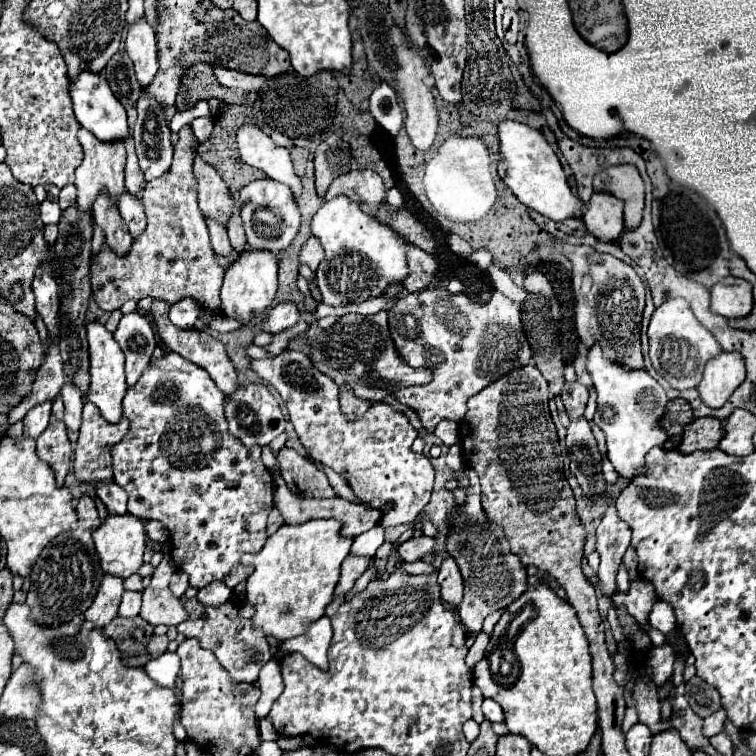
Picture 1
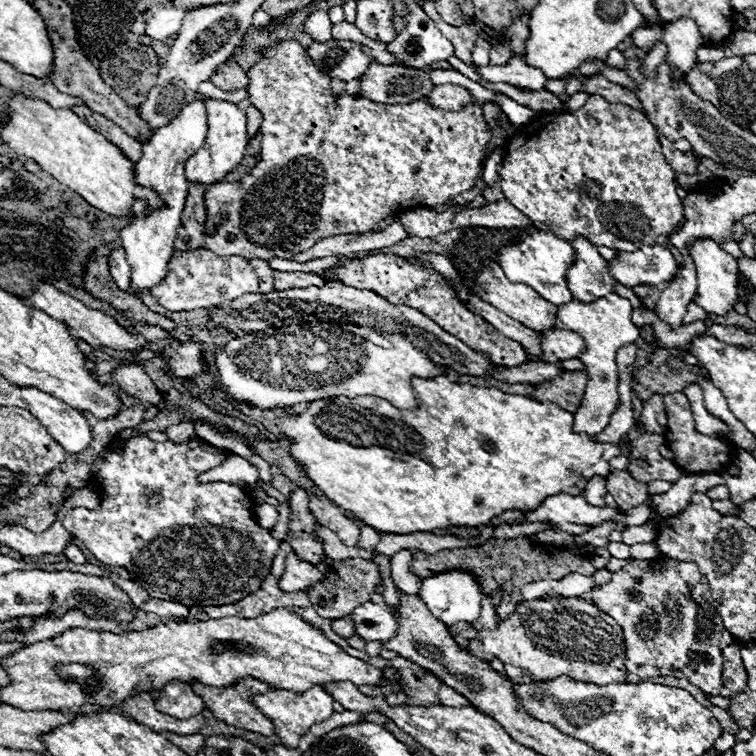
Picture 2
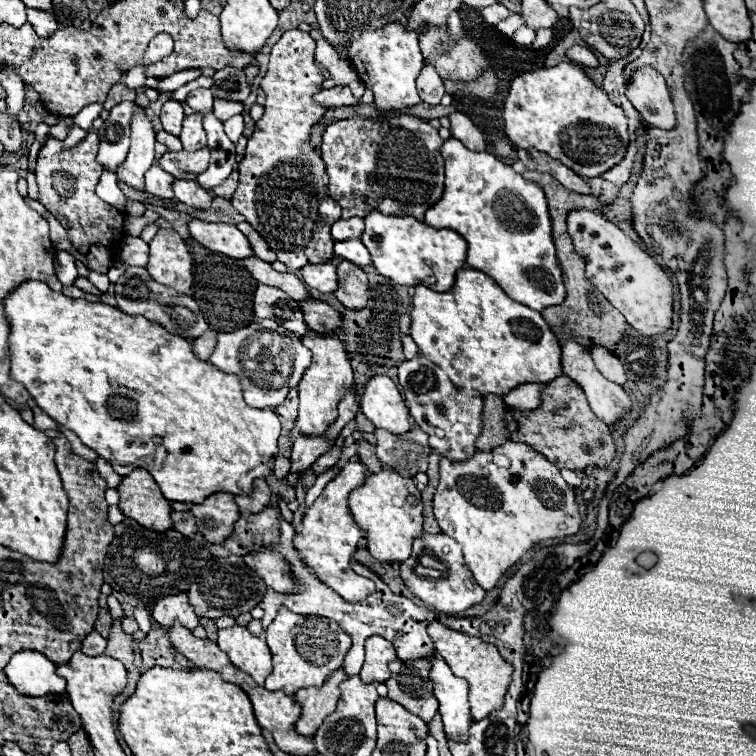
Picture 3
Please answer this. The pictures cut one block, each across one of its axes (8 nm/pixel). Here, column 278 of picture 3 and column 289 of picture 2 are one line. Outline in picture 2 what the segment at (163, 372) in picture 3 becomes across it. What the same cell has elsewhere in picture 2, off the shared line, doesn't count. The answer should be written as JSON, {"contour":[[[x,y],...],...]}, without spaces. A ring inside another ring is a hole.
{"contour":[[[438,378],[438,380],[412,380],[412,388],[416,396],[420,398],[420,408],[410,412],[410,410],[400,410],[382,398],[370,398],[370,396],[360,396],[360,398],[326,398],[326,400],[316,400],[310,404],[310,408],[300,414],[300,416],[282,416],[278,418],[278,426],[284,430],[286,436],[294,438],[292,446],[292,456],[302,464],[302,470],[310,476],[310,480],[330,496],[330,500],[340,506],[346,516],[358,518],[372,526],[378,532],[388,532],[388,534],[412,534],[412,532],[432,532],[436,528],[448,528],[448,526],[488,526],[492,518],[504,514],[506,510],[522,510],[522,512],[534,512],[548,496],[554,494],[572,494],[578,496],[586,492],[586,484],[590,478],[600,476],[608,478],[612,474],[610,460],[616,456],[622,456],[620,448],[614,444],[606,442],[596,442],[588,434],[576,434],[572,430],[574,426],[574,416],[568,410],[558,408],[552,402],[538,402],[530,396],[520,396],[520,394],[508,394],[502,392],[500,388],[478,388],[470,384],[452,384],[448,378]]]}

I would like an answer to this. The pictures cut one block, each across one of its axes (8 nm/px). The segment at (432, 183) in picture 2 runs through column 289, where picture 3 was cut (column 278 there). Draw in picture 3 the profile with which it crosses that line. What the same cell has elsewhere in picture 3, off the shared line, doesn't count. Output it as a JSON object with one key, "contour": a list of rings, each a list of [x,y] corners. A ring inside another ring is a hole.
{"contour":[[[298,28],[284,32],[274,44],[268,72],[260,82],[260,88],[266,92],[266,112],[248,138],[246,156],[238,164],[240,184],[232,196],[234,208],[260,232],[278,260],[290,270],[332,260],[334,240],[330,236],[330,224],[342,212],[328,196],[326,166],[308,142],[310,128],[326,112],[320,104],[312,102],[314,92],[320,92],[320,84],[324,82],[314,64],[314,48],[316,40]]]}

